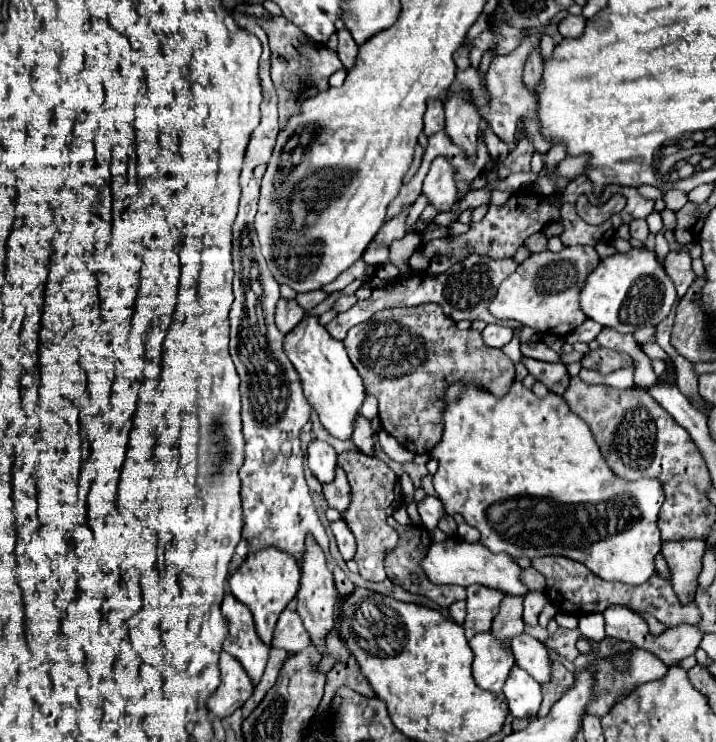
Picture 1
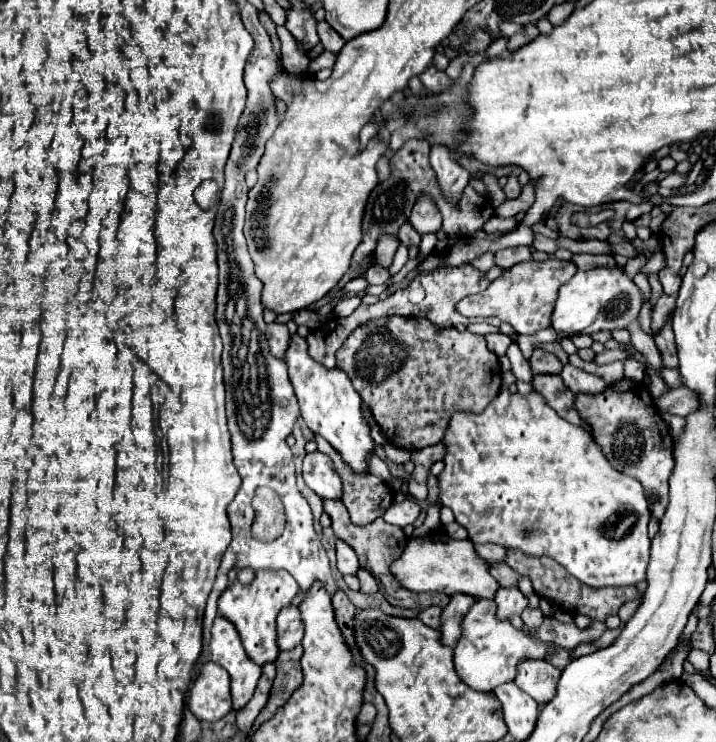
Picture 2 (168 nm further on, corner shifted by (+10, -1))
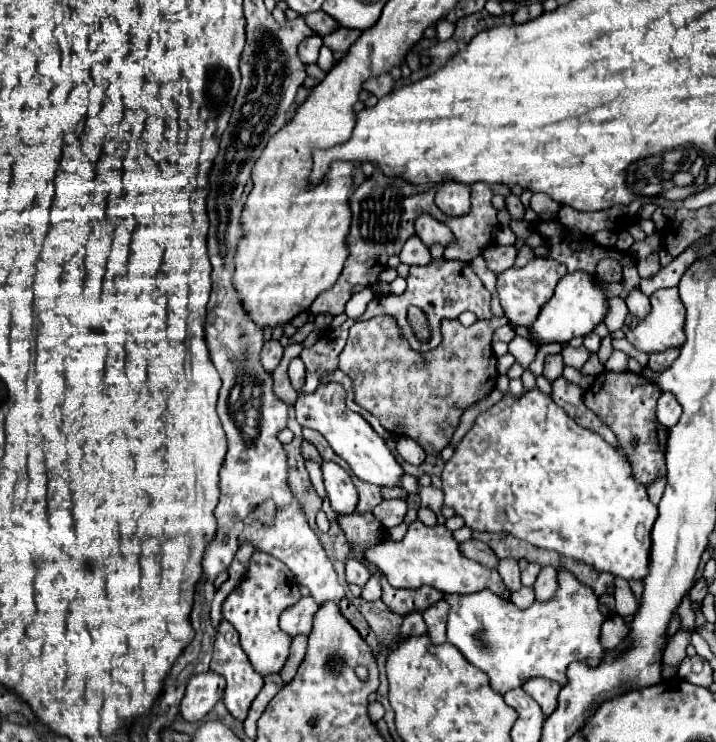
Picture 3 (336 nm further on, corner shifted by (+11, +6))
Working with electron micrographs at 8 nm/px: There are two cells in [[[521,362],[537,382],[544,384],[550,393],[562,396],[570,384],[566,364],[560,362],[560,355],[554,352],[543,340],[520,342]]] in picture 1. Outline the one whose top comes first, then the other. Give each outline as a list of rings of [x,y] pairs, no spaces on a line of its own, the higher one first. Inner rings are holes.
[[[543,340],[532,342],[520,342],[521,354],[526,358],[540,360],[542,362],[555,363],[560,361],[560,355],[554,352],[549,346],[543,343]]]
[[[521,358],[521,362],[527,367],[529,374],[535,377],[537,382],[544,384],[550,393],[562,396],[570,384],[570,376],[566,364],[557,361],[555,363],[542,362],[531,358]]]

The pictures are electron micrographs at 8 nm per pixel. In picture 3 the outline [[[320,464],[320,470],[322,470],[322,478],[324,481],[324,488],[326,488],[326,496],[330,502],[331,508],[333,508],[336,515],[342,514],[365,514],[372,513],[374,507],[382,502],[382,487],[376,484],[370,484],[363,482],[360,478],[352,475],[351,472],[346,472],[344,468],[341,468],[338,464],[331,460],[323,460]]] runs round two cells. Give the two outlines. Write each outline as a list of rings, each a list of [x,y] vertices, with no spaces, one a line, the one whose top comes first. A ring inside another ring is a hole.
[[[331,460],[320,464],[326,496],[336,515],[352,514],[358,502],[358,493],[352,483],[352,473],[346,472]]]
[[[352,475],[351,479],[358,493],[358,502],[356,504],[354,514],[365,514],[368,512],[372,513],[374,507],[380,504],[383,500],[382,492],[380,492],[382,487],[376,484],[363,482],[355,475]]]

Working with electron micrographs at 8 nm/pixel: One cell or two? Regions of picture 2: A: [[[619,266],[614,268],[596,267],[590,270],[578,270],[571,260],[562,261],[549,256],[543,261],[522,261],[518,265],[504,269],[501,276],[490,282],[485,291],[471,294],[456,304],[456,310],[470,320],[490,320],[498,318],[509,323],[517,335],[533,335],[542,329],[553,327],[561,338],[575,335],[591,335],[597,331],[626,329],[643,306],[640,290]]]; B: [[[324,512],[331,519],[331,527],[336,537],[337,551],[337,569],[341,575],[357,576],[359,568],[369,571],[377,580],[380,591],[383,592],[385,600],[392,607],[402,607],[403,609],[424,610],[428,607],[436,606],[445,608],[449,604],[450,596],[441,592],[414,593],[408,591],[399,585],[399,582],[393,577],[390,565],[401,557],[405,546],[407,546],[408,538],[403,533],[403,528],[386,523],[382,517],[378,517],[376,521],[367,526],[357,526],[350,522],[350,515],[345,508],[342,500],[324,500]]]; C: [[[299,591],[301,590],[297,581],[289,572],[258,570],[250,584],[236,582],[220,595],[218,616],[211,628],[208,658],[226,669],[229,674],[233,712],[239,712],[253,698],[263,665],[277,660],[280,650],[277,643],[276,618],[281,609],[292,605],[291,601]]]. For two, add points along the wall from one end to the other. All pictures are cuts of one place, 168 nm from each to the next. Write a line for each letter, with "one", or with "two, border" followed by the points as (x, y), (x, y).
A: two, border (577, 269), (570, 279), (558, 289), (550, 316), (550, 326)
B: two, border (337, 539), (342, 540), (353, 551), (360, 567)
C: two, border (218, 616), (223, 616), (234, 626), (242, 648), (261, 668)

